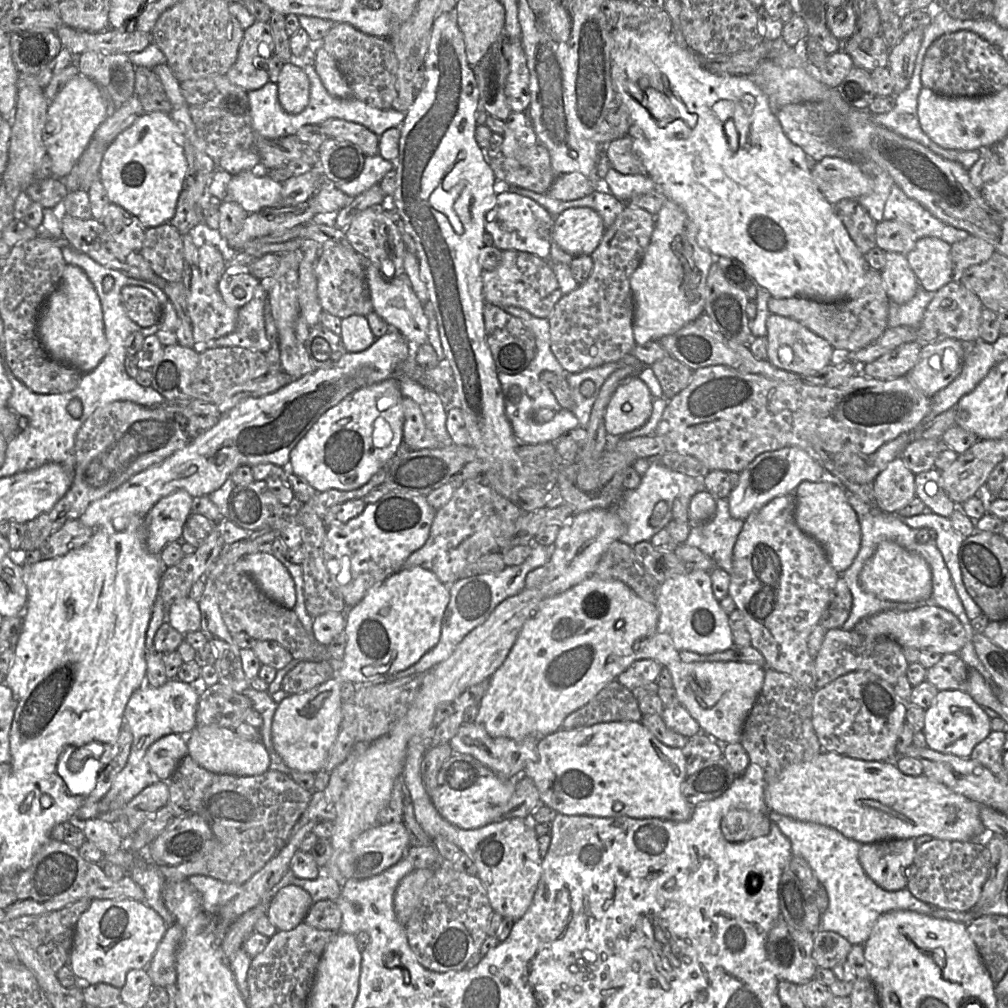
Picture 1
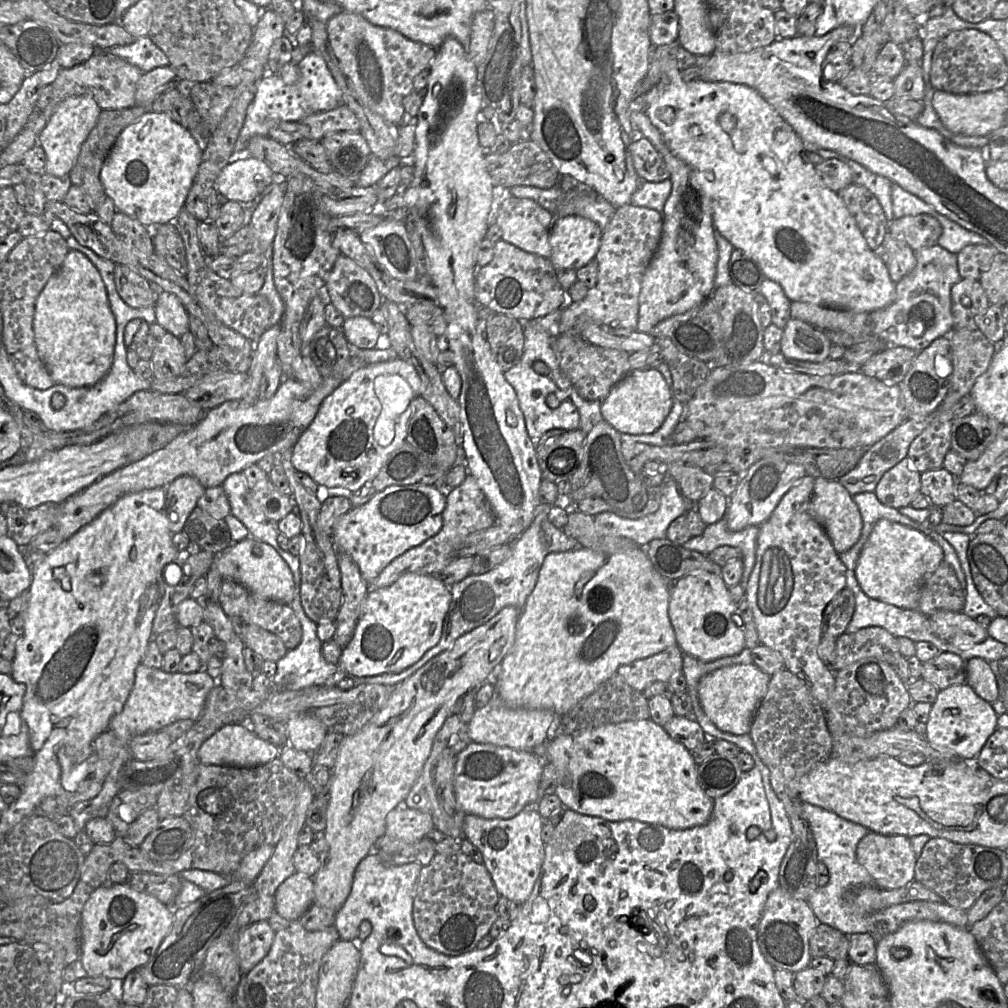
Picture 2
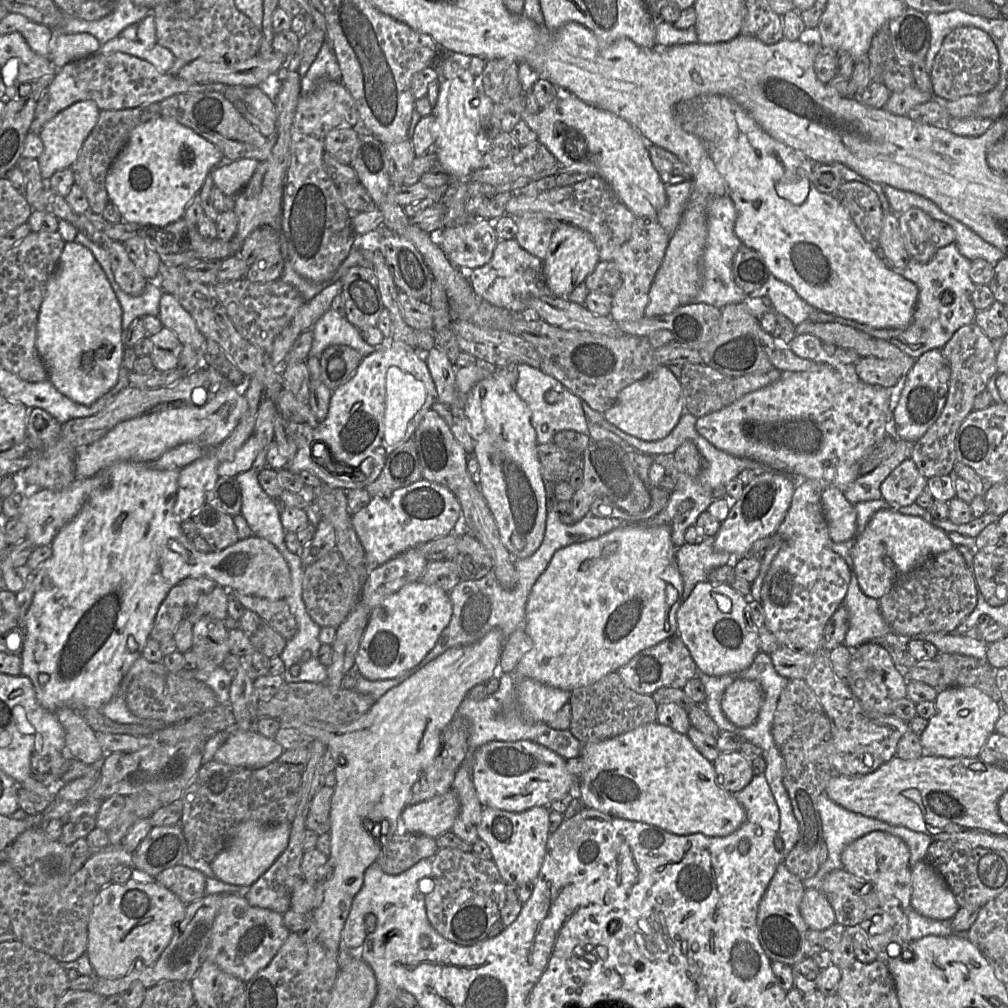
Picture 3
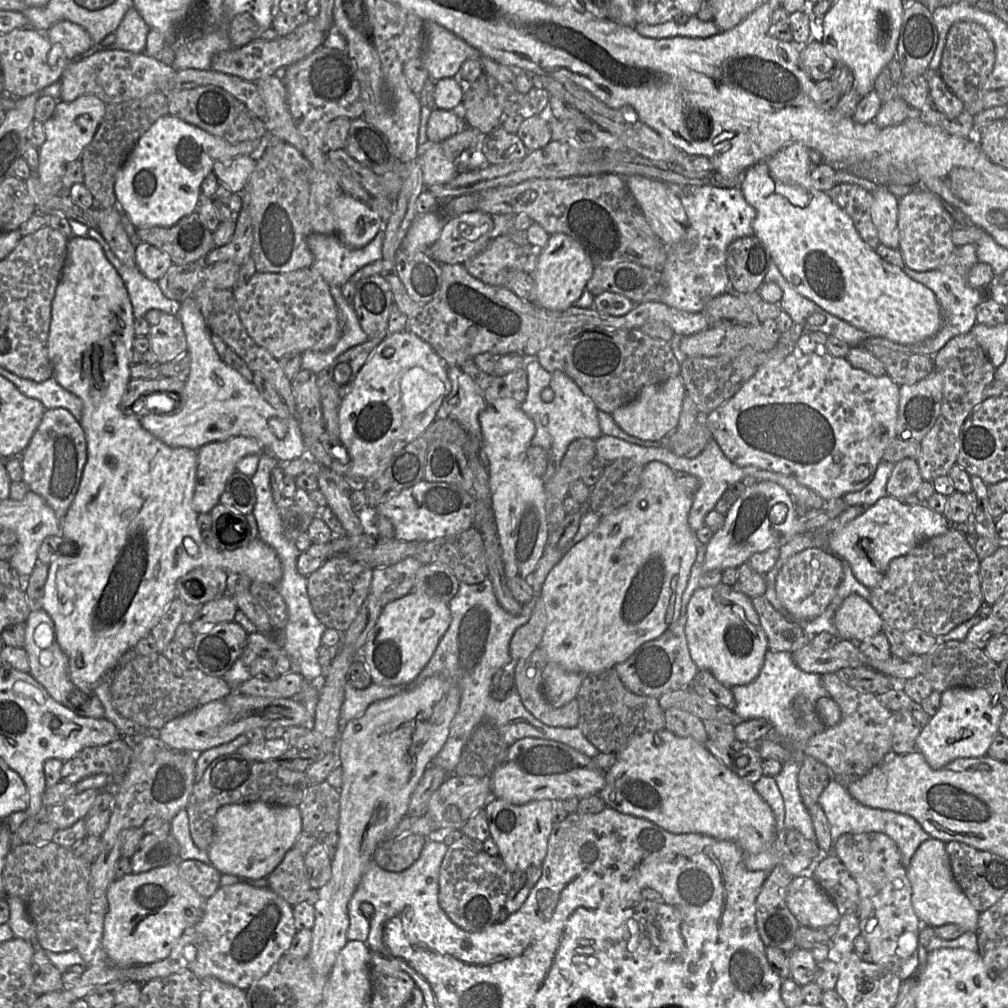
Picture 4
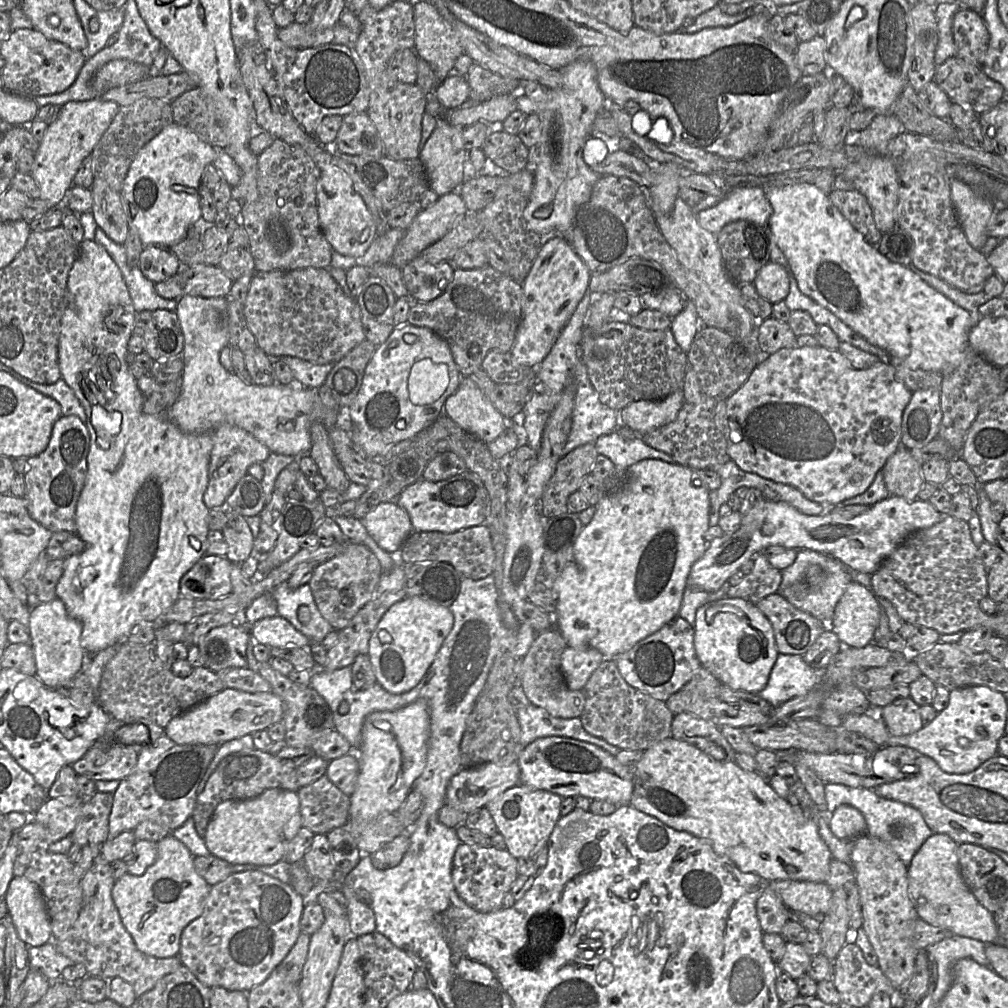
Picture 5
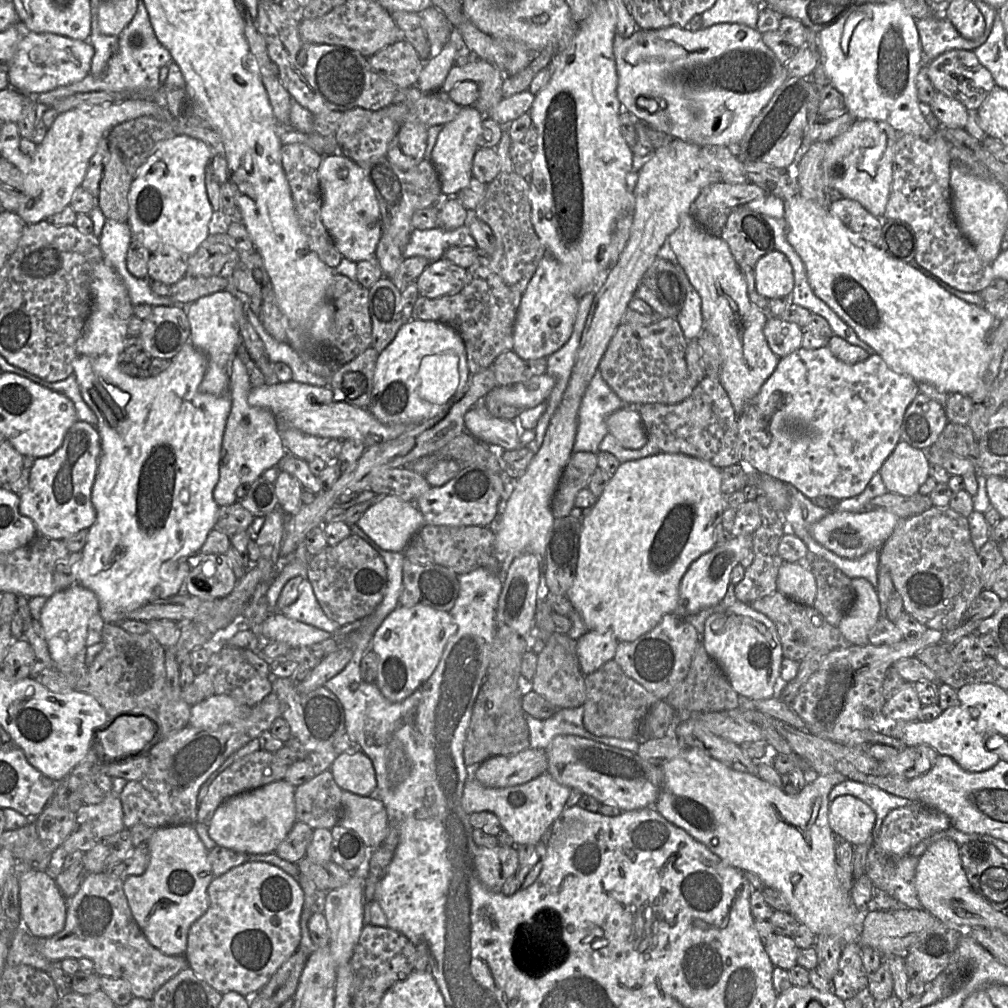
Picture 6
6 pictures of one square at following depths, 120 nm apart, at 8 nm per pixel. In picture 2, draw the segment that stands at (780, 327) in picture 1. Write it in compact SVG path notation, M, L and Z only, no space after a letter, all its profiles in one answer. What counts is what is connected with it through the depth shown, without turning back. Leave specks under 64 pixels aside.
M791 317L782 330L780 352L786 358L814 363L829 358L832 343L819 328Z

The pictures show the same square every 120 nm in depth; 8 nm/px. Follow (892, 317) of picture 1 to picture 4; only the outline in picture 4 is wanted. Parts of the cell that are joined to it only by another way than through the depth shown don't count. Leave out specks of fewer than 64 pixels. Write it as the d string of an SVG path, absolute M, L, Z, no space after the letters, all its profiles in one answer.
M975 243L956 246L947 262L934 270L915 271L908 266L902 270L913 280L923 284L935 294L942 312L942 323L939 330L931 337L913 344L903 345L882 337L871 337L865 344L881 345L889 349L909 353L934 356L951 338L969 333L976 322L976 307L982 302L980 290L972 287L968 282L971 268L979 262L976 255Z

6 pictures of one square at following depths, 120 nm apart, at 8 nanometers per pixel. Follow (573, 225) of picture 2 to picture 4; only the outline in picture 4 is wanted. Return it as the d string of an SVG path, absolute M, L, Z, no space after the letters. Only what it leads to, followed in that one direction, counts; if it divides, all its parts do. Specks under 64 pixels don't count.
M563 233L549 235L546 246L538 255L532 273L535 283L535 303L551 311L563 311L574 305L586 289L594 266L584 248L572 237Z

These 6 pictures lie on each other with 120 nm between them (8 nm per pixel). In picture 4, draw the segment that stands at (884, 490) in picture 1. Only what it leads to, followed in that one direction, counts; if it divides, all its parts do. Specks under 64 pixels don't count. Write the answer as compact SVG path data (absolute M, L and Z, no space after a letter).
M905 458L894 465L886 485L887 495L904 500L916 494L923 481L917 461Z

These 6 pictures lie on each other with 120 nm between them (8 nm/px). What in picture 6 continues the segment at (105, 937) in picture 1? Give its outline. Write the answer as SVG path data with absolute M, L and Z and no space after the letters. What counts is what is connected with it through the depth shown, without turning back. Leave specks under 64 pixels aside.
M192 824L157 828L148 842L150 861L142 875L127 876L123 891L131 913L149 943L166 955L184 955L191 925L209 907L207 888L214 878L208 861L209 851Z

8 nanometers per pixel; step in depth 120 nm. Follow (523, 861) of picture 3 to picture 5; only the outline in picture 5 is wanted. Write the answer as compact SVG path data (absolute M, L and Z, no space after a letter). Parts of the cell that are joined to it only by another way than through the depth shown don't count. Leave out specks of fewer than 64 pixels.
M519 783L505 790L485 808L493 817L498 833L503 835L506 850L516 859L531 858L535 860L535 856L547 845L550 835L561 817L562 799L556 793Z

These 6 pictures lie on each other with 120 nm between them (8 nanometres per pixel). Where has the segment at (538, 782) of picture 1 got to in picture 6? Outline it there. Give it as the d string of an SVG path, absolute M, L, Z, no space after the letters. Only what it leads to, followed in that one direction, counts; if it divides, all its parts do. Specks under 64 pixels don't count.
M685 747L683 751L674 759L661 766L663 772L663 787L660 795L654 805L654 808L669 822L677 827L684 829L694 839L707 846L714 854L723 859L726 863L740 870L743 873L753 873L757 875L765 884L779 891L790 905L790 914L792 914L799 924L807 925L812 932L818 935L831 935L838 937L843 946L848 943L859 943L861 936L865 912L859 912L853 902L850 892L844 889L836 877L835 871L835 834L830 828L828 822L829 813L829 793L834 786L847 780L840 773L819 775L813 782L809 782L798 795L786 795L781 789L778 789L761 778L744 772L733 770L722 762L706 754L695 747Z

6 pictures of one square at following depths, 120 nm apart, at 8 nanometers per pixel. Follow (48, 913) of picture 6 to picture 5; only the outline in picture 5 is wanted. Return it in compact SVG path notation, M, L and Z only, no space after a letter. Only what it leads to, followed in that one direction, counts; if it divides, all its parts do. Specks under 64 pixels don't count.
M14 876L5 894L8 917L19 938L29 947L52 940L51 923L41 891L25 876Z

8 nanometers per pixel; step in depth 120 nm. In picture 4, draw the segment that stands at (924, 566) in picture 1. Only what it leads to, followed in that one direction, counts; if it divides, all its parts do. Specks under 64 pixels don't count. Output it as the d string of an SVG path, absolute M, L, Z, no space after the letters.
M886 495L866 507L863 514L831 533L828 536L828 548L849 563L854 576L861 584L872 589L880 583L892 559L908 554L921 542L945 534L950 528L951 523L945 515L931 510L927 505L909 505Z

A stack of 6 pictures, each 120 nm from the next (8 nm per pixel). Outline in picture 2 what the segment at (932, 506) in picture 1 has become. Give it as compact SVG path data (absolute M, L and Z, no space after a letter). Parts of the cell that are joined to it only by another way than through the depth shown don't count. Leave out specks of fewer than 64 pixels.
M944 467L921 473L921 494L924 494L932 506L944 508L956 500L956 486L958 482Z

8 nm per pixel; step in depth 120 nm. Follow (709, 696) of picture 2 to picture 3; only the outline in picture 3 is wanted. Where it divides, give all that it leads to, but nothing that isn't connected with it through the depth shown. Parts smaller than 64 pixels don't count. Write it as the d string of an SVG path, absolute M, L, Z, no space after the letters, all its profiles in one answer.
M737 679L730 684L721 699L725 717L737 727L747 727L758 717L763 692L758 682Z

